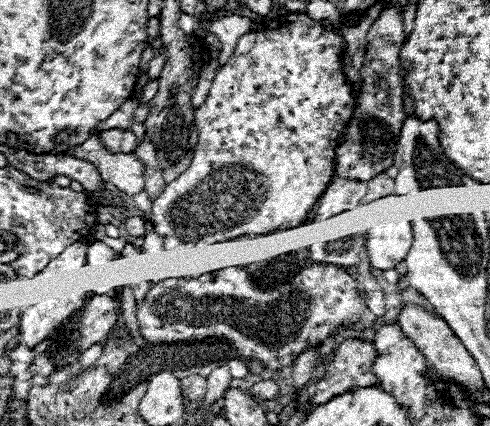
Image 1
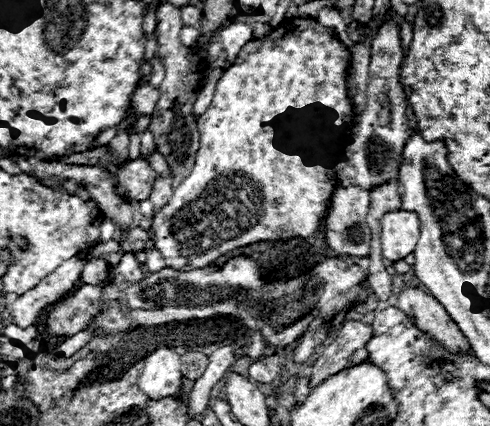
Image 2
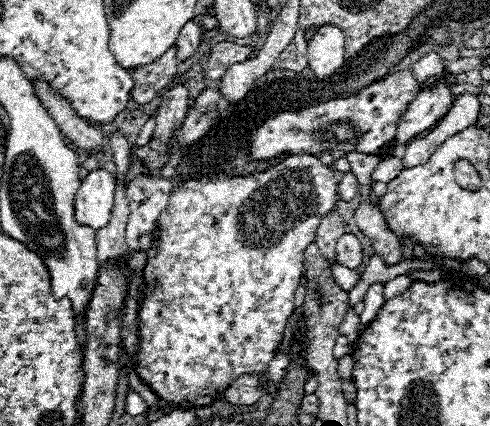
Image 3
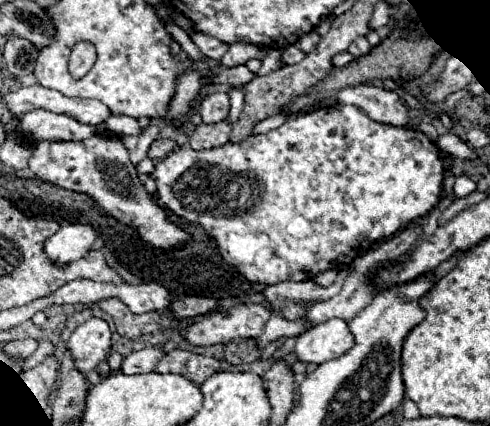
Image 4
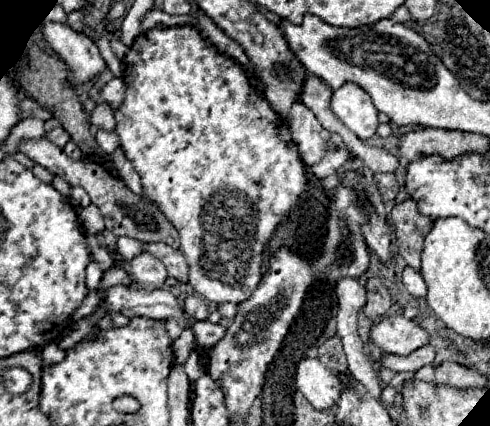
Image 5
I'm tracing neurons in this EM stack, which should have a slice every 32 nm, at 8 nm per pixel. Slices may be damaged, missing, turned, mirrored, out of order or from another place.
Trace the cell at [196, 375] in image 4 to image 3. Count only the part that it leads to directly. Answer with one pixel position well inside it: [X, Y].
[148, 79]

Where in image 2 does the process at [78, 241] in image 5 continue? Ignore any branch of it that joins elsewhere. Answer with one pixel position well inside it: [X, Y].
[57, 62]

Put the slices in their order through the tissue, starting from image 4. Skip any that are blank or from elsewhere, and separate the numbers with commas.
4, 3, 5, 2, 1

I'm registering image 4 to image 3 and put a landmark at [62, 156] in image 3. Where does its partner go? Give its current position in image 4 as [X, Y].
[309, 394]

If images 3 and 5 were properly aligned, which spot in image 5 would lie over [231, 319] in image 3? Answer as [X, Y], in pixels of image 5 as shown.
[174, 133]

